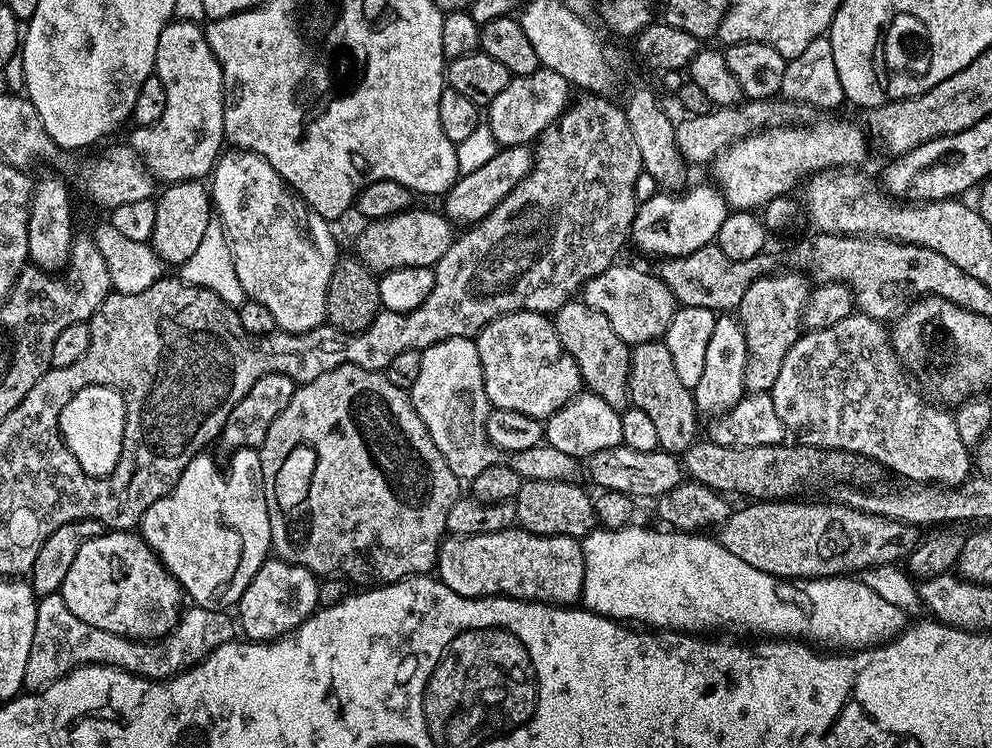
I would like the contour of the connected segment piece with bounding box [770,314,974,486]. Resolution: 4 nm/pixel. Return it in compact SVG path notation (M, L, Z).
M853 314L826 330L805 331L790 346L782 371L770 393L774 410L785 429L810 448L833 448L875 460L883 469L897 472L905 481L951 486L967 480L974 468L970 450L958 435L956 417L947 407L927 404L906 379L903 364L892 349L890 332L873 316Z

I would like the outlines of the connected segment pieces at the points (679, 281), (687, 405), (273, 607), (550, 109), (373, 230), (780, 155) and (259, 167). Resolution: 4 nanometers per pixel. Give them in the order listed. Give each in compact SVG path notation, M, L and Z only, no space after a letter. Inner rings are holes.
M715 242L702 246L702 250L694 250L694 254L673 256L661 264L664 265L658 269L659 278L672 291L672 299L677 305L706 307L715 314L728 314L739 309L742 294L746 294L758 278L769 275L774 268L768 254L731 260L722 254Z
M663 339L648 340L645 344L637 344L632 348L628 394L631 407L642 410L652 420L661 451L683 454L690 445L696 443L696 397L693 389L682 385L678 378Z
M269 558L250 578L250 586L242 590L242 598L235 605L238 628L249 640L276 640L296 631L296 627L310 618L318 607L318 577L315 572L279 558Z
M549 68L534 70L534 74L512 76L506 90L486 106L486 123L500 148L513 148L519 144L531 145L539 141L546 129L553 127L573 99L574 89Z
M418 208L400 212L389 220L374 220L363 225L365 228L356 240L355 255L371 272L387 274L401 268L435 269L446 250L450 250L454 239L452 221L444 217L443 211Z
M816 124L813 128L799 128L781 126L775 130L755 132L752 136L734 141L721 156L712 161L711 179L718 185L729 209L763 209L772 199L787 197L796 183L799 185L816 172L829 168L855 169L868 156L869 137L863 127Z
M243 150L228 151L225 151L217 159L216 166L210 173L210 181L212 180L212 184L210 183L210 195L215 215L218 217L221 226L224 227L226 242L230 246L230 254L234 258L234 270L238 274L238 282L242 282L242 290L244 291L245 297L254 302L262 302L262 306L266 306L266 310L270 310L270 314L274 318L279 331L309 332L310 330L319 328L326 320L326 290L330 286L330 274L334 274L334 266L338 259L338 253L336 253L336 236L332 233L333 225L329 221L322 219L313 208L308 207L307 202L300 199L284 183L284 180L278 174L278 170L274 170L274 166L270 166L270 162L266 162L266 158Z

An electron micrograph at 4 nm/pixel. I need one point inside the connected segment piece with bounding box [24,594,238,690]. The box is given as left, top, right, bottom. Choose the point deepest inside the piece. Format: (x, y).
(62, 642)

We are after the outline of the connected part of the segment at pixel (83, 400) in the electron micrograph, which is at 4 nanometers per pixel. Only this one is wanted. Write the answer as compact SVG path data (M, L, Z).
M91 384L73 392L60 411L60 437L64 447L78 462L87 476L109 476L118 466L122 454L124 429L126 428L126 406L124 393L117 388Z

